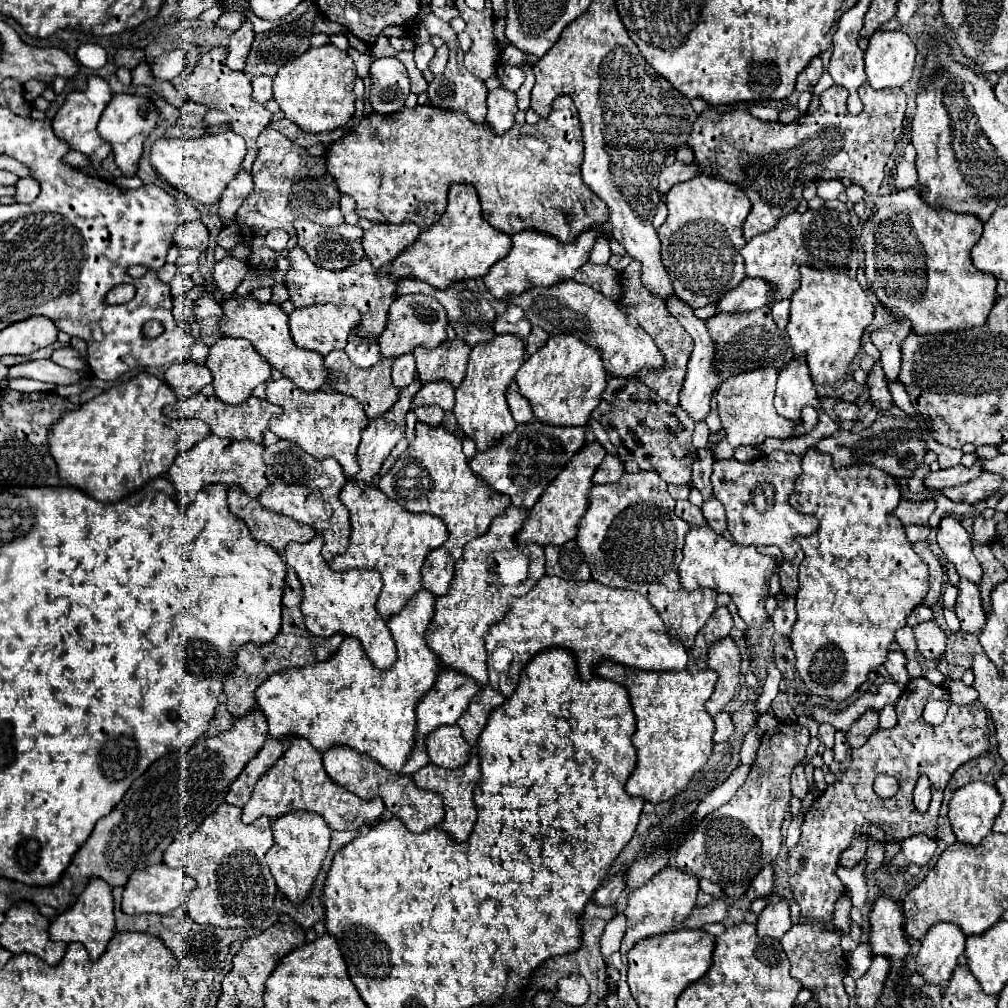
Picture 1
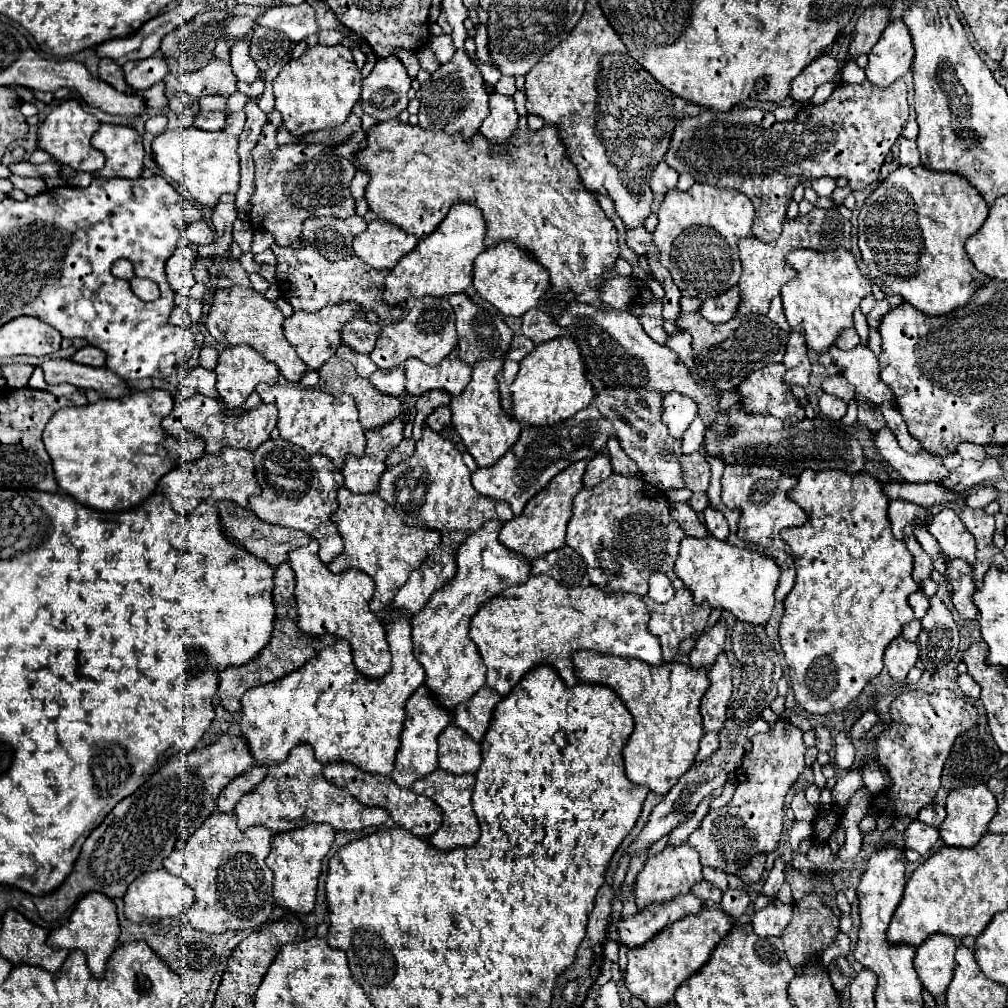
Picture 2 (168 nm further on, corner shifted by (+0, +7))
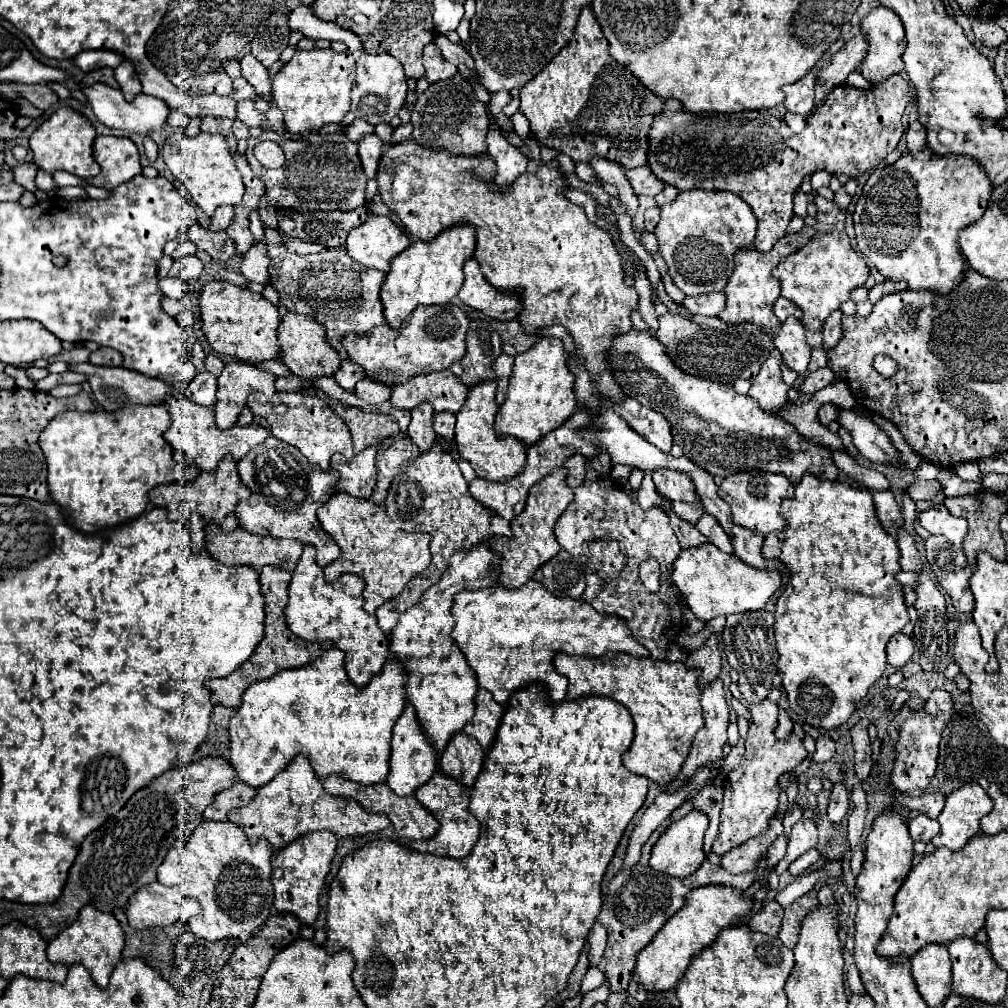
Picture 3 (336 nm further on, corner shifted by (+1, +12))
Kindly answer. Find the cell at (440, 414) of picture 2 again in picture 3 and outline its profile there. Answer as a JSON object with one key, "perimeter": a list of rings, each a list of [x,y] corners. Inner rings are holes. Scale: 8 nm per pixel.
{"perimeter":[[[439,412],[439,414],[435,414],[433,428],[435,428],[437,436],[441,436],[447,442],[451,442],[453,440],[453,432],[455,432],[455,416],[451,412]]]}

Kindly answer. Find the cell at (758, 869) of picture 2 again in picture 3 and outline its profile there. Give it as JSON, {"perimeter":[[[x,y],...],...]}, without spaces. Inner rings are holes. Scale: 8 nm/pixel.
{"perimeter":[[[775,814],[771,818],[767,832],[763,832],[763,836],[755,836],[755,838],[743,842],[739,848],[731,848],[731,852],[725,852],[721,856],[721,866],[731,874],[743,874],[743,872],[755,870],[757,862],[765,856],[769,844],[781,834],[783,834],[781,816]]]}

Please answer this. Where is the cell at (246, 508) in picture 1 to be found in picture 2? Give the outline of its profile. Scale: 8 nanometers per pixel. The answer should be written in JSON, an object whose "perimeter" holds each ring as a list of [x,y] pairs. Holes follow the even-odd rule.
{"perimeter":[[[218,501],[218,511],[220,511],[220,519],[222,519],[222,527],[224,531],[238,543],[242,545],[246,551],[250,551],[252,555],[268,561],[272,567],[278,567],[280,563],[288,561],[288,553],[296,547],[308,545],[310,537],[306,533],[300,533],[298,529],[282,529],[280,525],[268,525],[266,521],[260,521],[256,517],[256,513],[252,513],[248,507],[240,509],[240,505],[232,505],[232,501]]]}

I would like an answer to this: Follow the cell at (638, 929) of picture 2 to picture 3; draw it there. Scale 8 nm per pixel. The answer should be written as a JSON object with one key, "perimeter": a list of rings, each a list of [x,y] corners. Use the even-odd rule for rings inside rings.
{"perimeter":[[[637,862],[631,868],[623,868],[609,882],[603,892],[603,906],[597,922],[607,928],[607,948],[605,948],[605,982],[611,992],[625,992],[635,970],[637,954],[653,940],[653,936],[663,928],[663,924],[685,904],[689,888],[673,876],[655,872],[649,864]]]}

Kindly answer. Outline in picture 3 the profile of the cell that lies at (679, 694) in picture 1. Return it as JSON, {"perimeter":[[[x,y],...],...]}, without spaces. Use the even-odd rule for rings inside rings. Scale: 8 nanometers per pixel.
{"perimeter":[[[565,652],[555,654],[553,666],[559,674],[563,674],[569,680],[569,692],[565,694],[567,700],[599,694],[599,696],[617,700],[631,712],[633,722],[635,722],[635,740],[633,740],[631,748],[623,754],[623,766],[629,772],[645,776],[645,778],[657,782],[659,786],[667,786],[669,782],[673,782],[679,776],[681,766],[691,748],[691,742],[695,738],[695,732],[703,726],[701,704],[699,704],[701,690],[697,688],[699,672],[695,668],[687,668],[683,662],[635,658],[629,654],[609,654],[609,656],[601,656],[601,658],[591,658],[591,656],[571,656]]]}

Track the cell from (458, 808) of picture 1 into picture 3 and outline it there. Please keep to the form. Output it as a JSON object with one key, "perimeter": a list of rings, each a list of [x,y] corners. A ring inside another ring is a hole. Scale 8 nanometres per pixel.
{"perimeter":[[[435,772],[431,776],[429,782],[425,782],[417,792],[415,798],[423,804],[423,808],[431,810],[431,814],[439,820],[439,832],[431,838],[431,840],[421,840],[421,842],[411,842],[409,848],[415,852],[423,852],[423,854],[435,854],[435,856],[447,856],[447,858],[465,858],[471,854],[481,826],[477,822],[477,818],[469,812],[469,796],[471,790],[467,786],[463,786],[461,782],[445,776],[443,772]]]}

